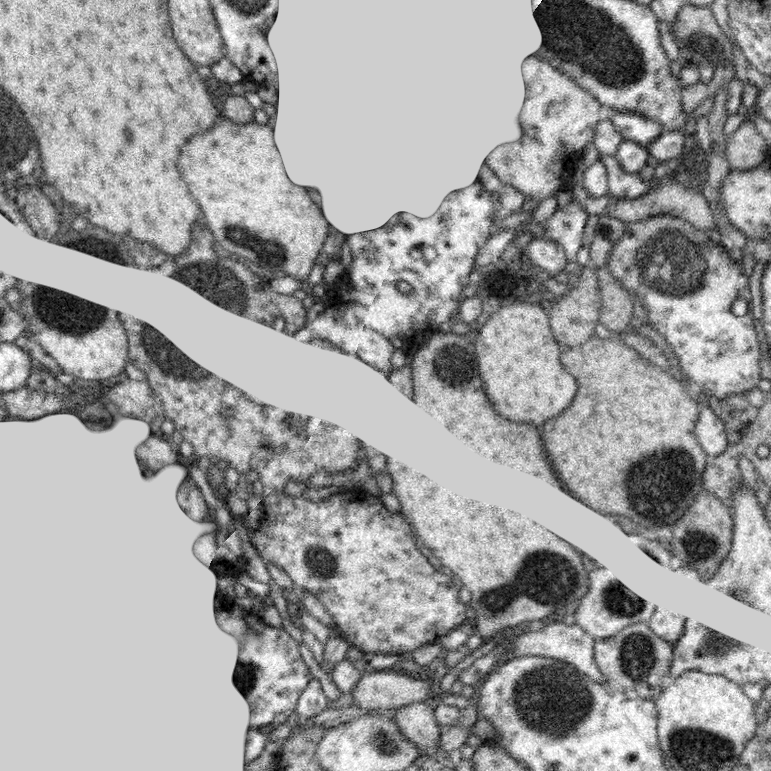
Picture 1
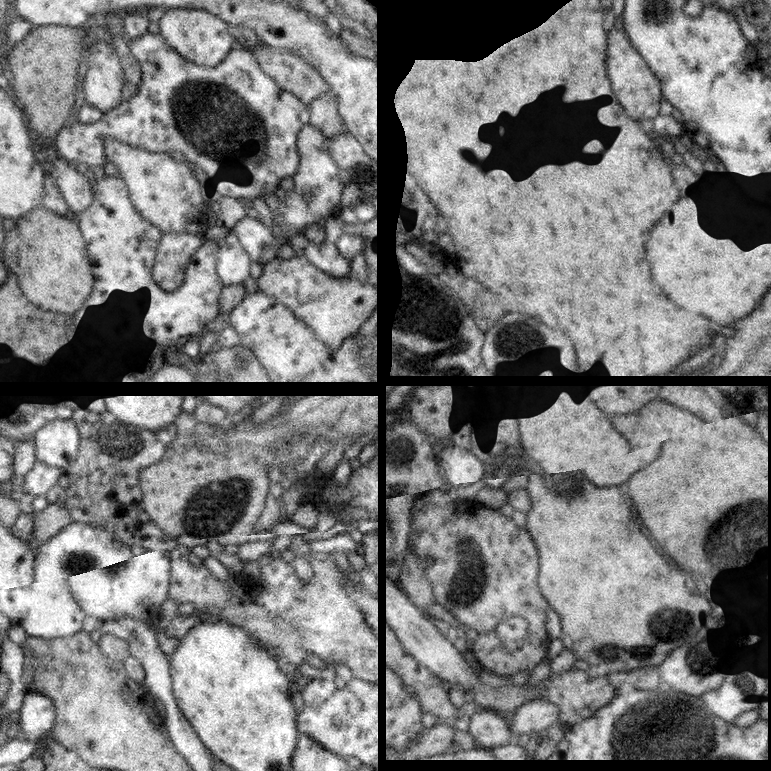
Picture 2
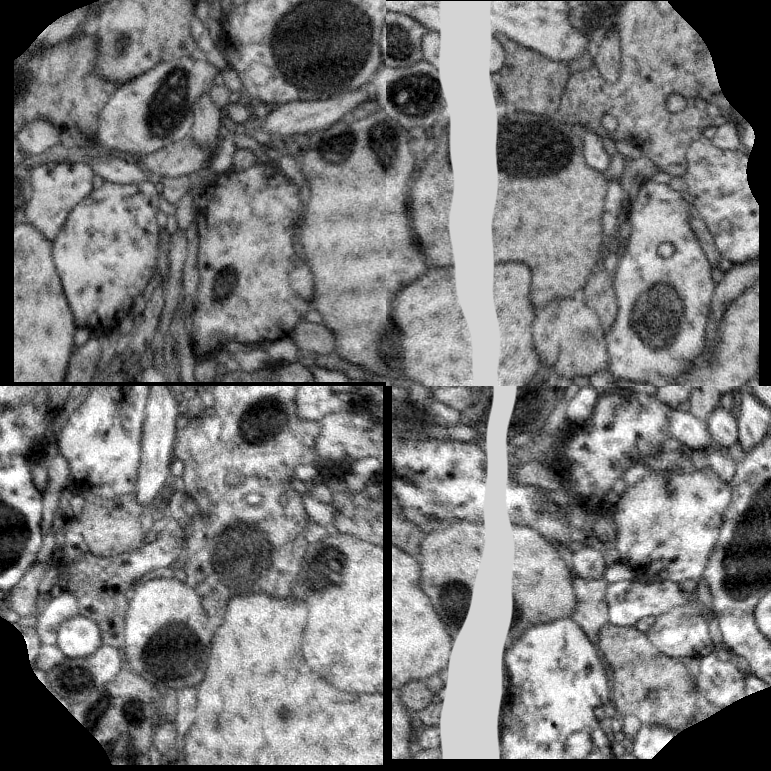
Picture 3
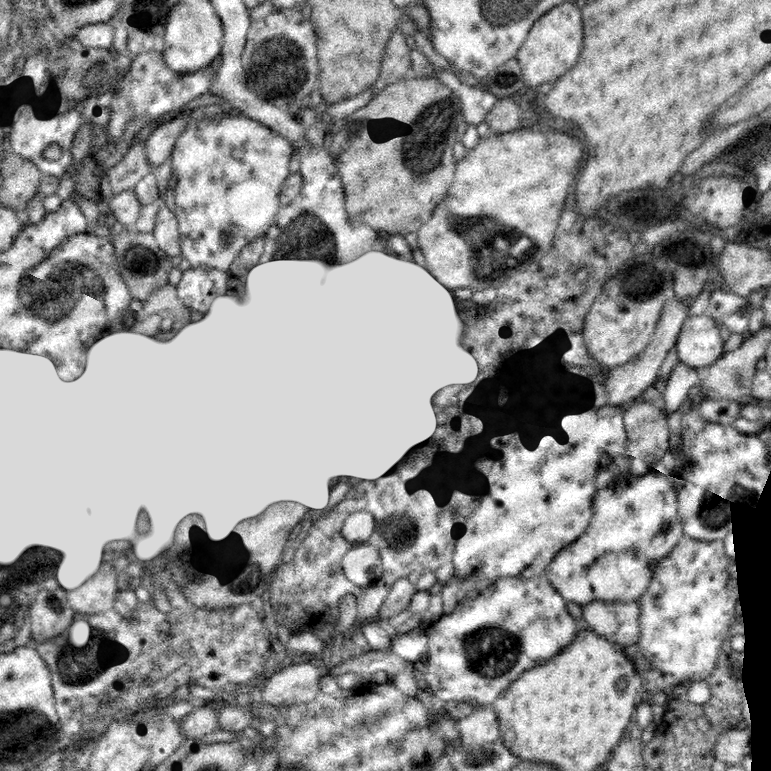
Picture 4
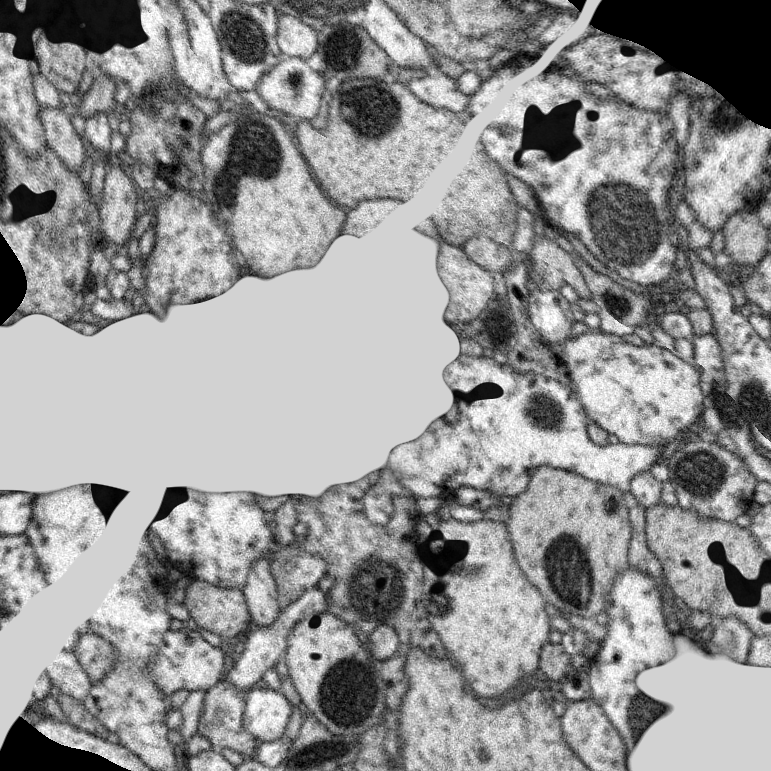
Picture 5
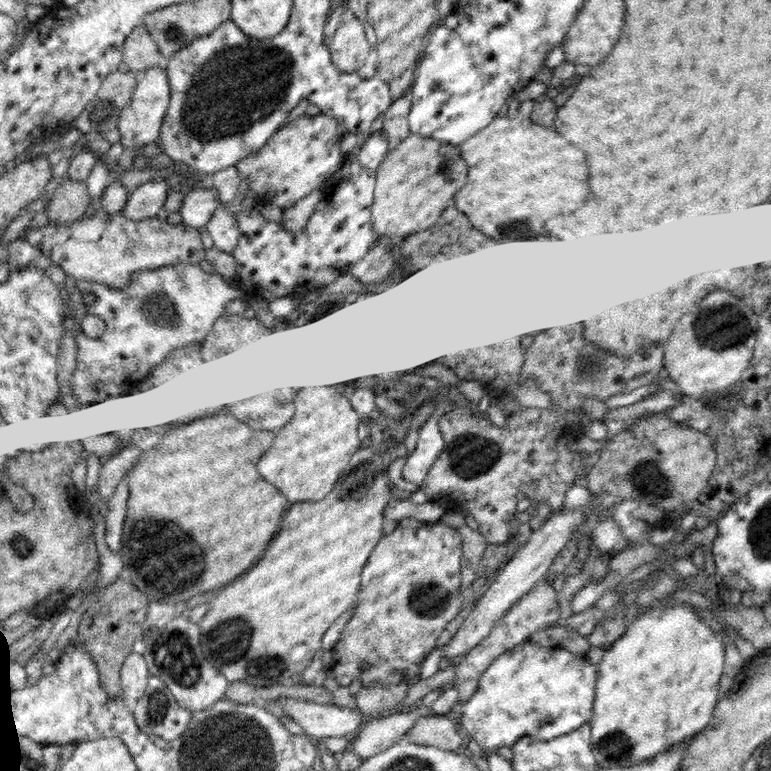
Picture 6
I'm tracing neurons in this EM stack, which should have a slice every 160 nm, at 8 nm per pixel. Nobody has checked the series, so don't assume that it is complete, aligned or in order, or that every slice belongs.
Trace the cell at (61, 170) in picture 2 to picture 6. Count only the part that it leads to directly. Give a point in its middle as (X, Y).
(374, 151)

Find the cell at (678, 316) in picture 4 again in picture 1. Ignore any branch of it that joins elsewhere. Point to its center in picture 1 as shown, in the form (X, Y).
(157, 452)

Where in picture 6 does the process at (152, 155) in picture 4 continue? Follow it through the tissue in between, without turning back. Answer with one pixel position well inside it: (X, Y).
(144, 202)

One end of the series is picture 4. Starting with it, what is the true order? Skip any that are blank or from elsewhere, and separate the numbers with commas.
4, 5, 1, 3, 6, 2

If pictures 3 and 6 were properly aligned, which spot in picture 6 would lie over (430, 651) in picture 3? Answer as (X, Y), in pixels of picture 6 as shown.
(507, 135)

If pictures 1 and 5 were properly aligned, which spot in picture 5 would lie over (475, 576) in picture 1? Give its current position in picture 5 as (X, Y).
(235, 201)

